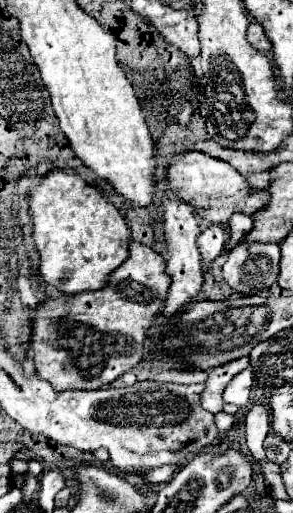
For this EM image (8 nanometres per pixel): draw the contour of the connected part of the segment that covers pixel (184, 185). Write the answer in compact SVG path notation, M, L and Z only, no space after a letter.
M181 152L175 162L167 168L169 188L187 204L197 208L197 214L211 224L227 224L235 212L253 216L269 204L269 194L265 190L251 190L251 184L229 164L213 160L203 152Z

